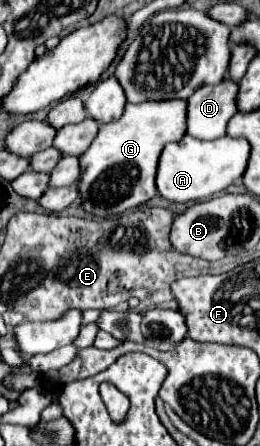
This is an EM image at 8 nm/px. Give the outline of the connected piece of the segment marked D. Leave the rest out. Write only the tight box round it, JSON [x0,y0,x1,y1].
[187,79,237,139]

